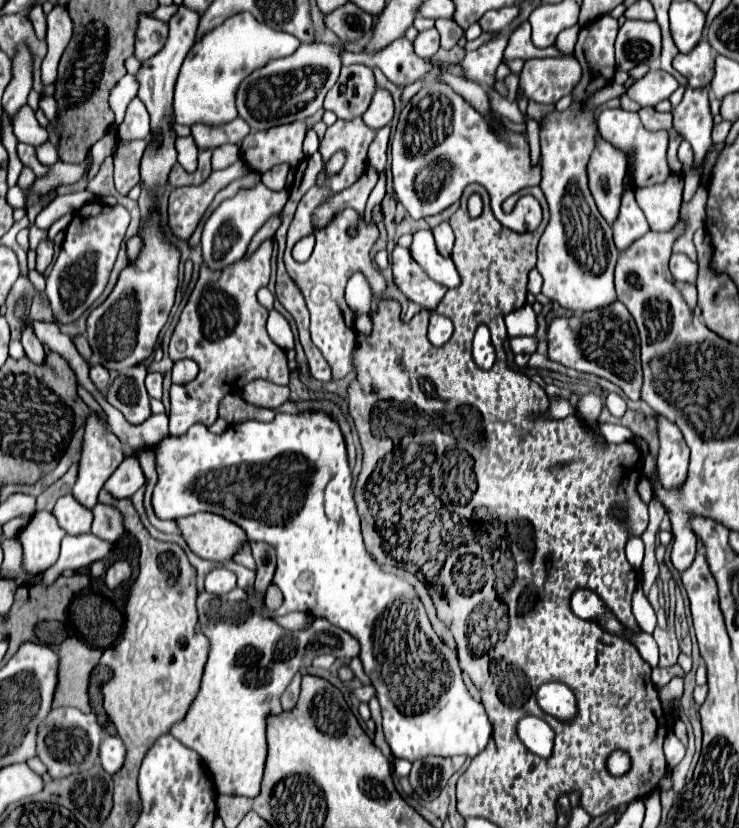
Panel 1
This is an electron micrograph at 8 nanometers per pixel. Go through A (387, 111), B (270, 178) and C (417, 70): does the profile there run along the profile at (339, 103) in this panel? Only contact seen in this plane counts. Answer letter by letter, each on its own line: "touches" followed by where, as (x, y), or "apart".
A: touches (369, 103)
B: apart
C: touches (359, 63)

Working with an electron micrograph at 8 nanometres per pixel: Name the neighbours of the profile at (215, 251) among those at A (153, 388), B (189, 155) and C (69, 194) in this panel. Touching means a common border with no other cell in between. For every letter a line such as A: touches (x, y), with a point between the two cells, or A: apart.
A: apart
B: apart
C: apart

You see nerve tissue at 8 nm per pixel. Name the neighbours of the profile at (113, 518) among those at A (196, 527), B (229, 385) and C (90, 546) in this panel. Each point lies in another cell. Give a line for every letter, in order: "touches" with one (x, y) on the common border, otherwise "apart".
A: apart
B: apart
C: touches (100, 537)

